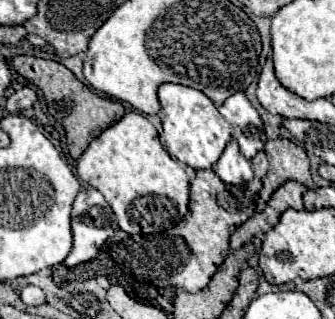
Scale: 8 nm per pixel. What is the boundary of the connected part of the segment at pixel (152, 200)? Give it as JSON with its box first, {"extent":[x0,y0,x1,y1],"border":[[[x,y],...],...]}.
{"extent":[76,111,190,233],"border":[[[138,111],[126,113],[118,123],[102,131],[78,159],[76,171],[82,181],[90,183],[94,189],[98,189],[104,195],[104,199],[118,217],[120,229],[126,233],[128,233],[128,223],[140,225],[142,233],[166,231],[172,225],[176,225],[188,211],[188,189],[190,189],[188,175],[180,167],[180,163],[176,163],[168,155],[168,151],[164,151],[156,127],[148,121],[146,115]]]}

